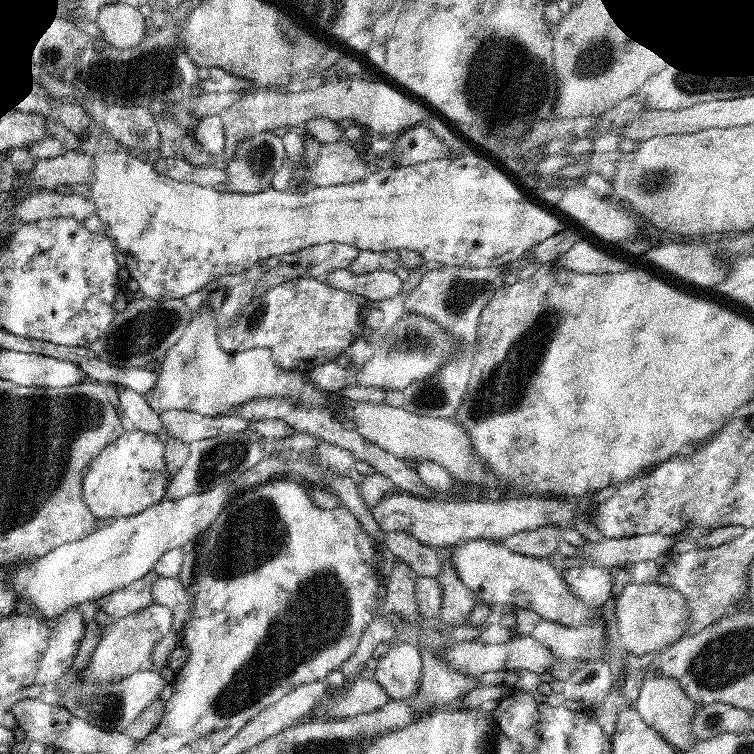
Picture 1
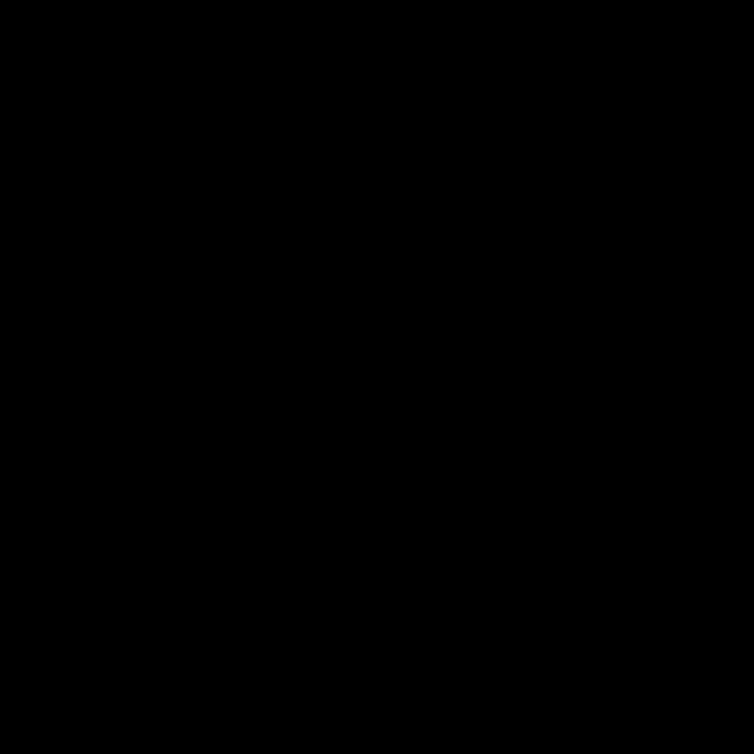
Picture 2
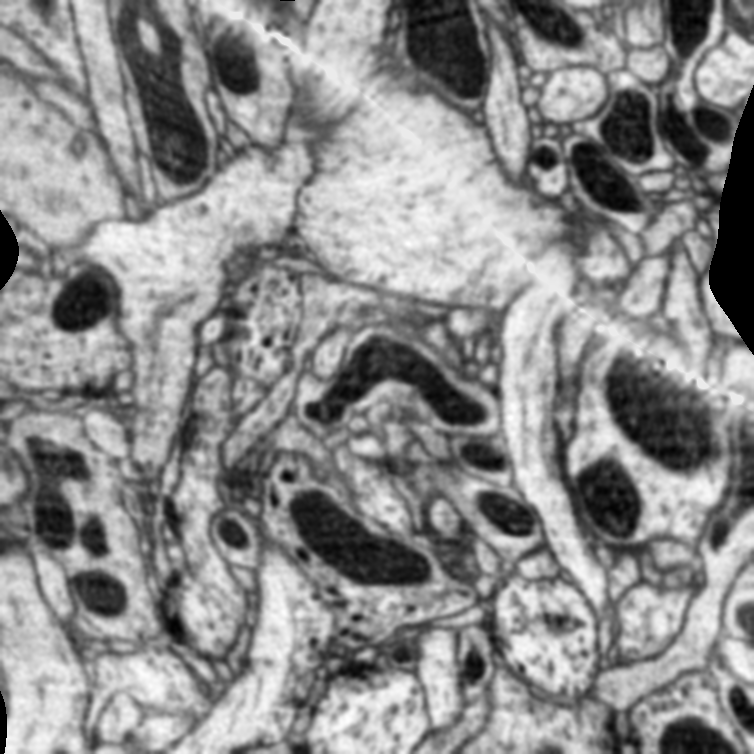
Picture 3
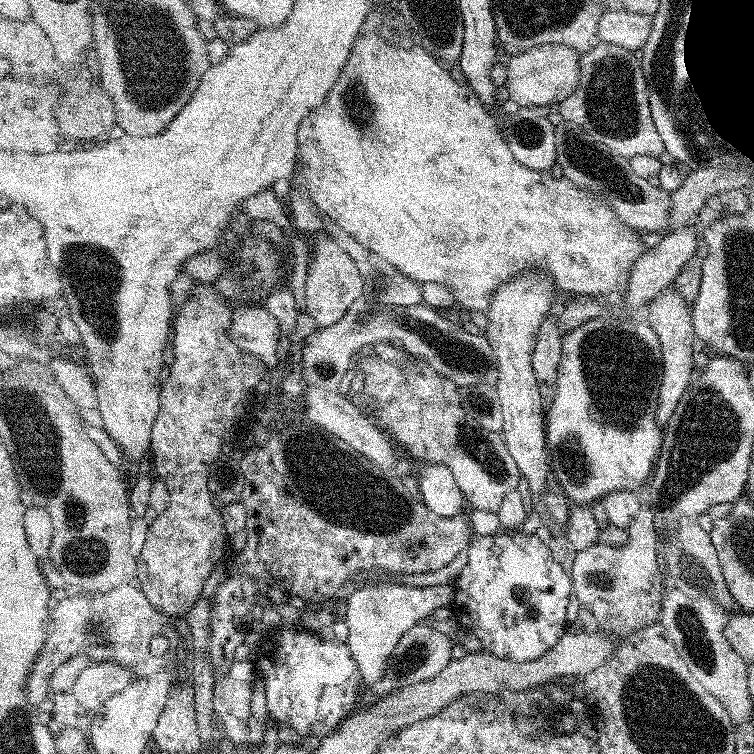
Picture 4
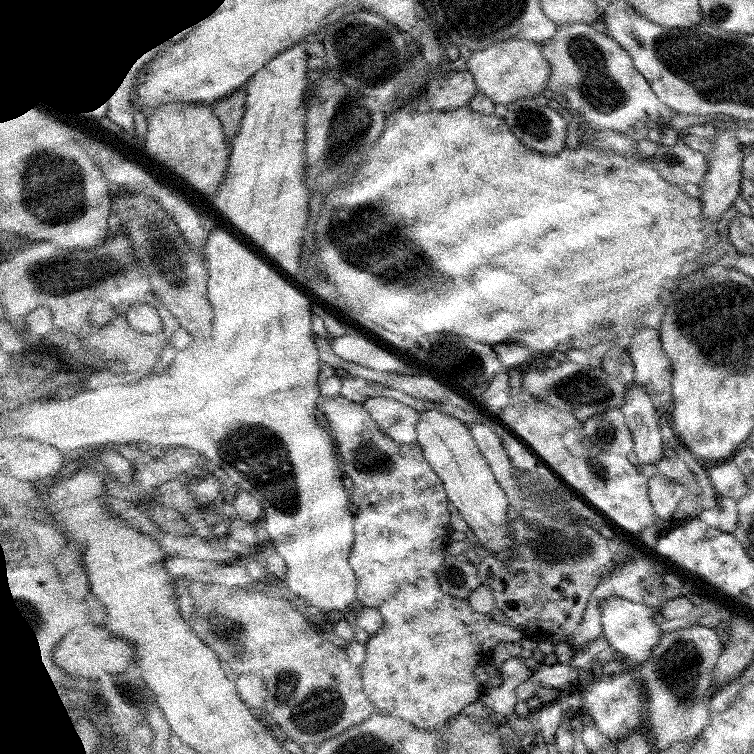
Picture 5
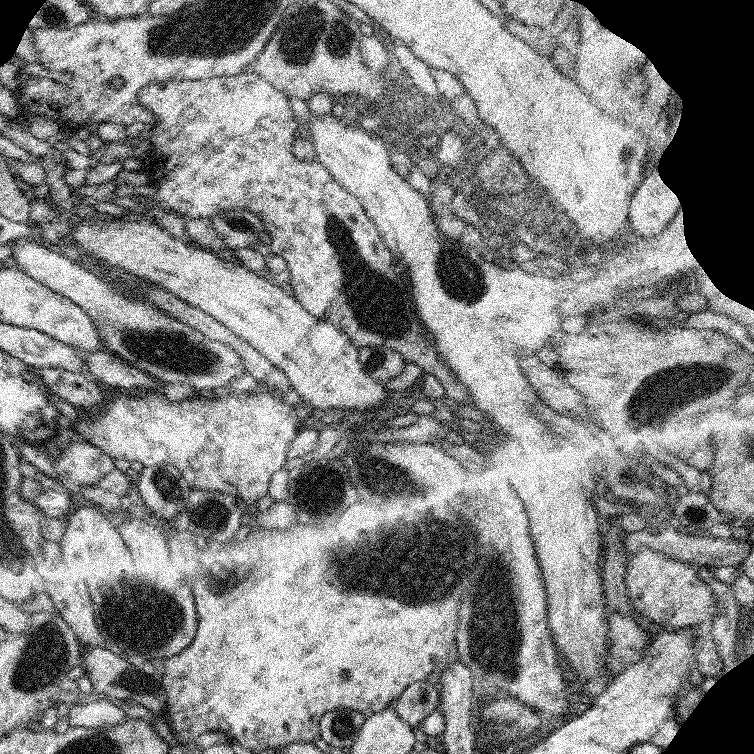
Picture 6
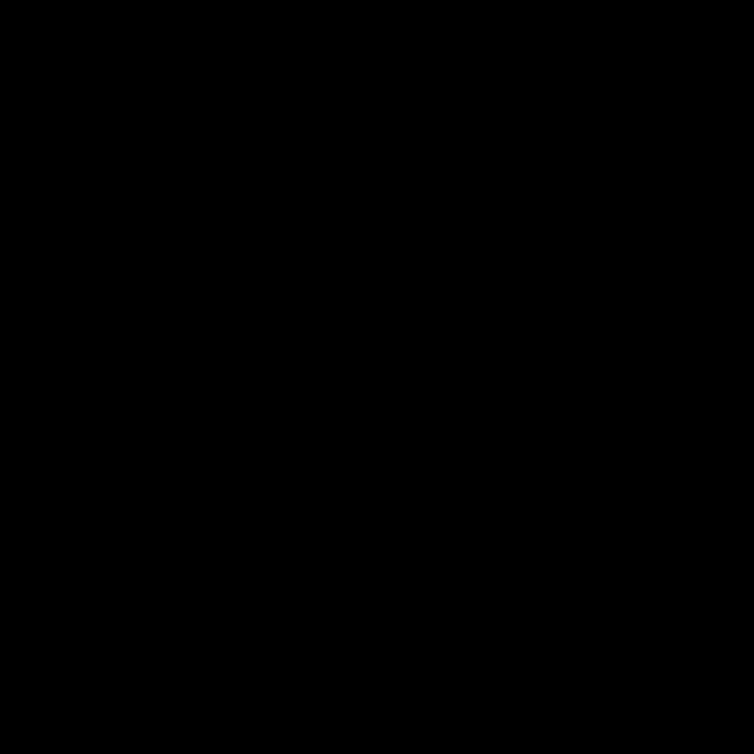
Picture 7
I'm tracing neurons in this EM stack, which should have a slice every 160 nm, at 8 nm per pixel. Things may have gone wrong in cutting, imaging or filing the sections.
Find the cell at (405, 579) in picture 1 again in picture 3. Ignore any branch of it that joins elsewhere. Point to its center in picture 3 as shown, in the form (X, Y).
(643, 297)

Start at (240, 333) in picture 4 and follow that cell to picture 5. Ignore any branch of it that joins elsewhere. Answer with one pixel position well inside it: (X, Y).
(397, 418)

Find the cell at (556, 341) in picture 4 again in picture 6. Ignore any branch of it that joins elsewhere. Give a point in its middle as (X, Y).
(148, 548)

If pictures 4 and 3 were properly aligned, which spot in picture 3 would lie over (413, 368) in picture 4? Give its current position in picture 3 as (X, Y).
(419, 426)

